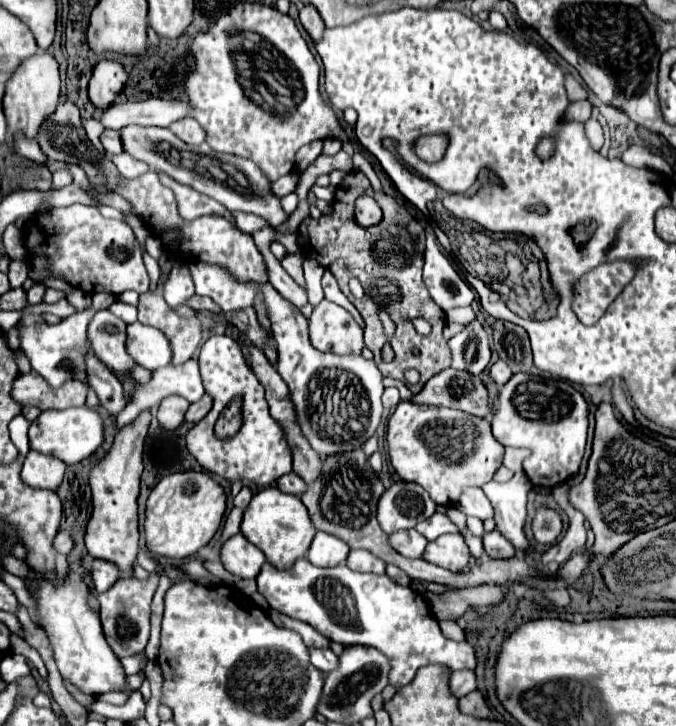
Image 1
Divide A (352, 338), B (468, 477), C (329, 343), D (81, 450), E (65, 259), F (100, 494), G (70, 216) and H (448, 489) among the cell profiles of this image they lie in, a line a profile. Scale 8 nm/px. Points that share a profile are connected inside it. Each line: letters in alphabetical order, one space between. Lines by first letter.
A C
B H
D
E G
F

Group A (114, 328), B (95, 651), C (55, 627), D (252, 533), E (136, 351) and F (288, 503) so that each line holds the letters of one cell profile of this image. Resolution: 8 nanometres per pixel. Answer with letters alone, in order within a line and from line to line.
A
B C
D F
E

